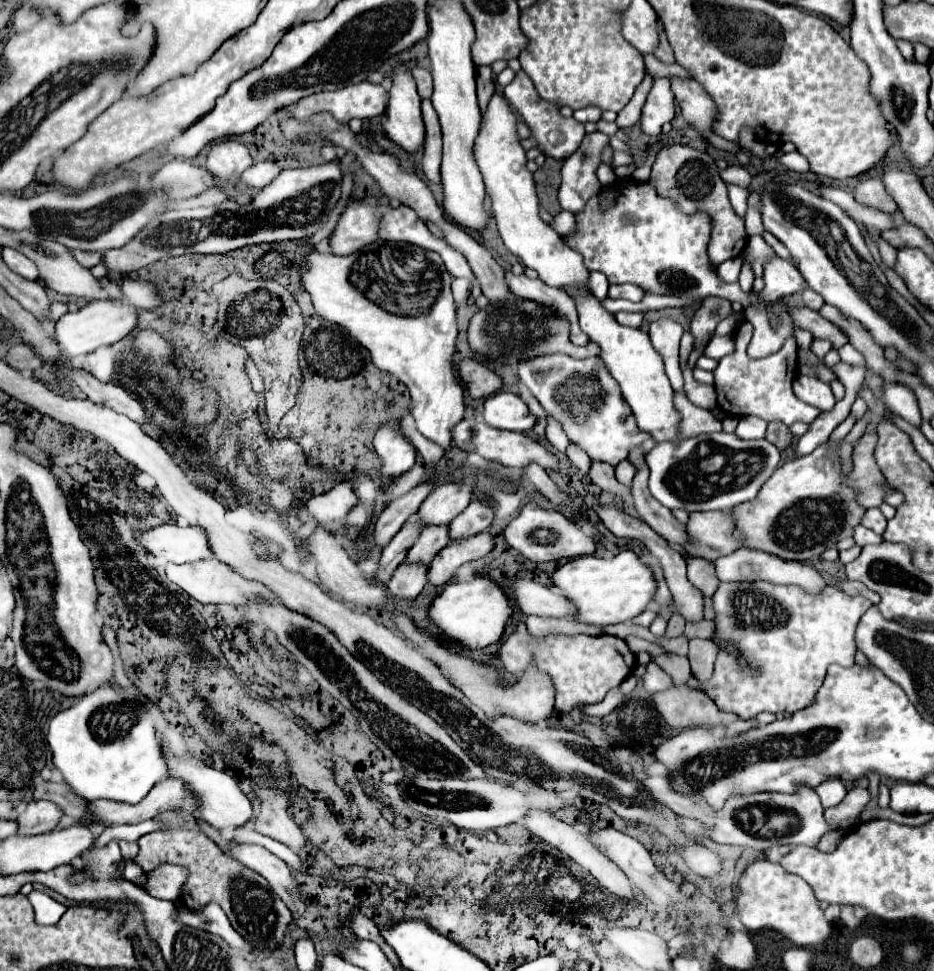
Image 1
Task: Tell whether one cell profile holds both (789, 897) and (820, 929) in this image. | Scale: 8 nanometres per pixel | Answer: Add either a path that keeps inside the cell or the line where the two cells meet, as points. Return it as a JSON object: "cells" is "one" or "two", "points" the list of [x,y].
{"cells":"one","points":[[802,914]]}

